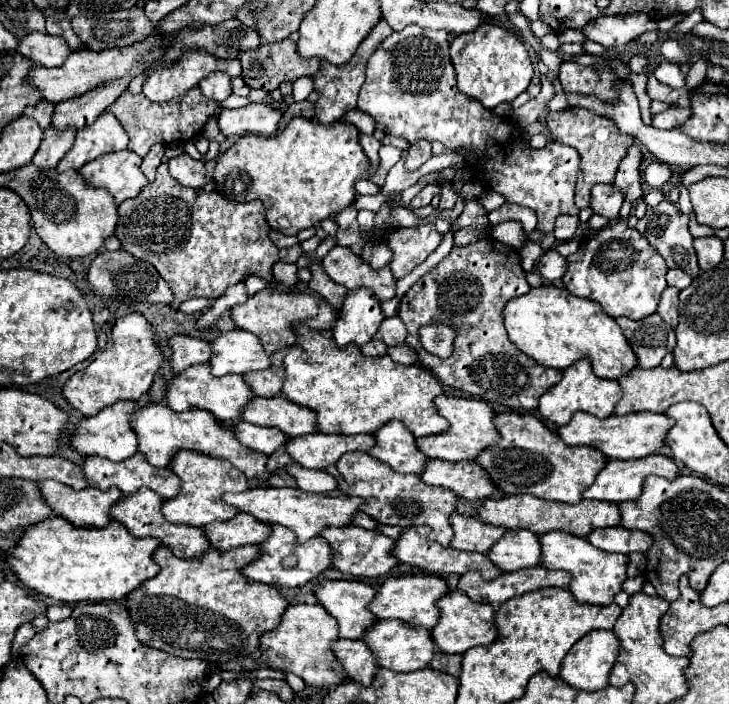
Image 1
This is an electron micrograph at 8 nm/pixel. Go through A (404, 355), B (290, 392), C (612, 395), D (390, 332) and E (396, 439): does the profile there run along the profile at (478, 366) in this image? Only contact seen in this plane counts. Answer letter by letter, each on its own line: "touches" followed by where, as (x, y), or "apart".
A: touches (413, 350)
B: touches (431, 372)
C: touches (549, 388)
D: touches (404, 325)
E: apart

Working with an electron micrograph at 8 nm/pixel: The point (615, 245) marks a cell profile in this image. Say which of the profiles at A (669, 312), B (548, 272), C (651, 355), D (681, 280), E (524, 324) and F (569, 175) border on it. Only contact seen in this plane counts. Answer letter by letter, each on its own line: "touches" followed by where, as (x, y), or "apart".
A: touches (659, 298)
B: touches (566, 268)
C: touches (636, 319)
D: touches (665, 277)
E: touches (590, 301)
F: apart

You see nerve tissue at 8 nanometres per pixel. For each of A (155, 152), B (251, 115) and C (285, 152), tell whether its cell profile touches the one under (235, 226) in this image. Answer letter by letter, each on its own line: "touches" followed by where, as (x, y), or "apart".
A: touches (155, 173)
B: apart
C: touches (247, 201)

